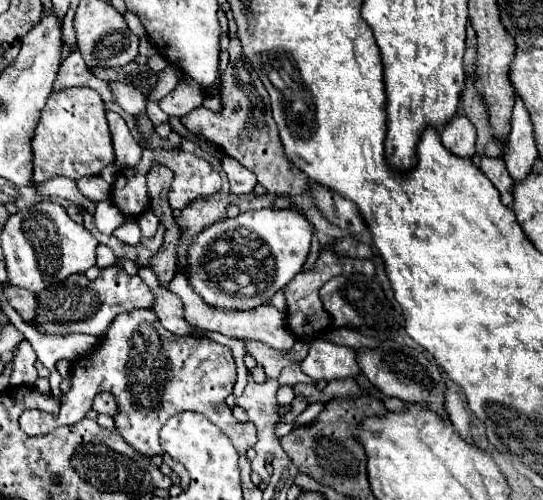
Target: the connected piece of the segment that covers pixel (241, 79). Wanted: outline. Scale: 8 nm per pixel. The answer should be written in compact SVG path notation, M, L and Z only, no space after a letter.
M232 19L228 21L228 31L230 31L230 47L228 47L230 63L222 75L222 87L218 93L222 111L214 113L208 109L194 109L188 115L180 117L180 121L192 135L204 137L208 143L216 145L224 155L236 159L242 167L250 169L256 175L258 183L268 189L268 193L284 197L304 195L310 187L310 181L284 157L276 123L272 119L268 93L258 75L248 67L248 61L242 57L240 41L236 39L236 23Z

